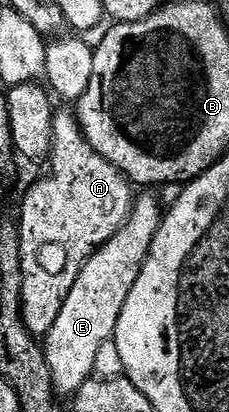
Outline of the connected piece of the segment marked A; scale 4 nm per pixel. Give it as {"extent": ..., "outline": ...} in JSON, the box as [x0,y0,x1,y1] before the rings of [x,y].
{"extent":[20,112,136,339],"outline":[[[55,112],[52,139],[54,145],[48,158],[50,170],[46,177],[40,178],[27,191],[26,198],[22,201],[22,221],[20,220],[20,255],[24,281],[22,318],[30,334],[39,339],[45,338],[52,323],[56,323],[56,315],[60,315],[60,307],[64,307],[64,299],[68,299],[68,291],[72,291],[72,283],[76,283],[76,275],[80,275],[84,263],[94,254],[95,249],[108,243],[108,239],[112,239],[112,235],[120,231],[136,200],[136,189],[130,178],[112,167],[94,150],[73,112]]]}

